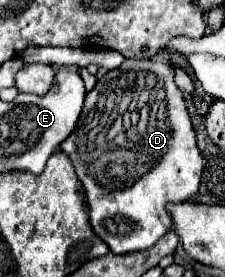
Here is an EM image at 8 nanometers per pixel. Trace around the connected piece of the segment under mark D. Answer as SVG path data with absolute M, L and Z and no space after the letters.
M125 59L121 67L99 77L97 85L85 97L83 113L73 135L59 145L59 151L63 151L75 165L89 207L91 229L113 253L143 251L157 243L157 239L171 229L165 205L193 199L203 173L203 157L197 149L195 129L183 91L175 85L175 65L169 61Z

